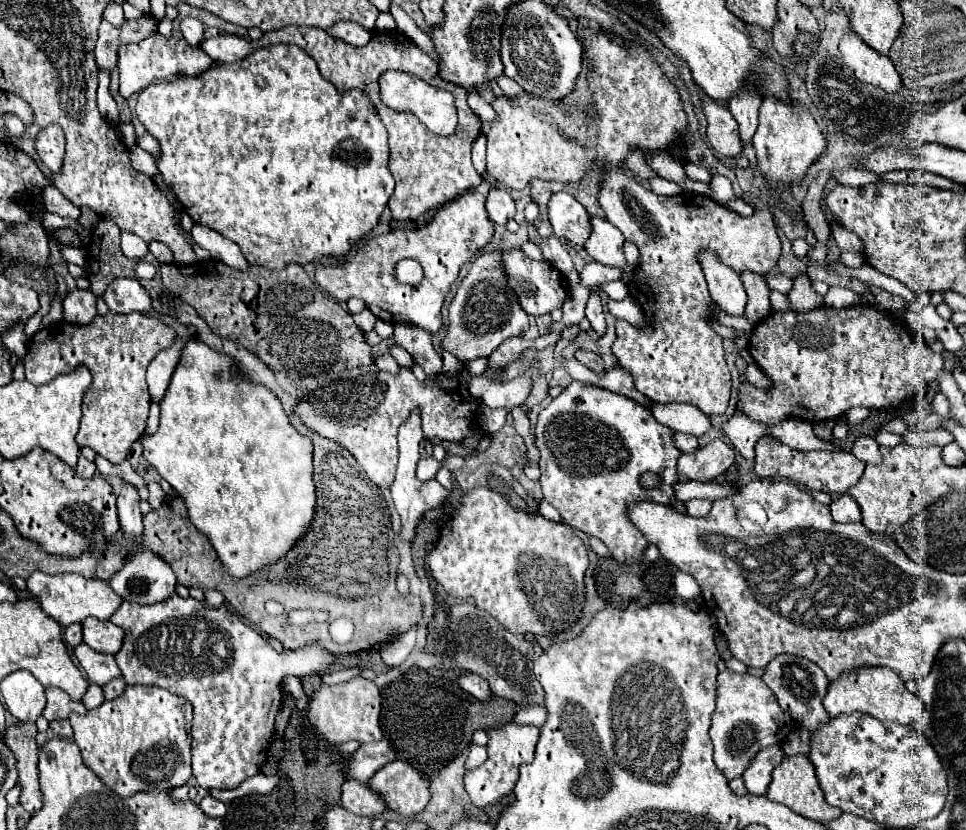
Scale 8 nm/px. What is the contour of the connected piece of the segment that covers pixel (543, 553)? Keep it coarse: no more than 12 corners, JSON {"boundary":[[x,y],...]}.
{"boundary":[[500,493],[462,495],[428,555],[452,597],[554,637],[588,547]]}

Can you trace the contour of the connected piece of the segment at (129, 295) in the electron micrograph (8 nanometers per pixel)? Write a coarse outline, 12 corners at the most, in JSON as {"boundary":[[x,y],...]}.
{"boundary":[[114,279],[102,297],[114,313],[148,313],[136,279]]}

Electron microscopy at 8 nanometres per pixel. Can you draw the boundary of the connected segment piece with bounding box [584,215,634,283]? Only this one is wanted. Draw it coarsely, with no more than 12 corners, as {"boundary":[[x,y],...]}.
{"boundary":[[592,217],[584,243],[588,255],[604,265],[622,267],[630,283],[620,231],[606,219]]}

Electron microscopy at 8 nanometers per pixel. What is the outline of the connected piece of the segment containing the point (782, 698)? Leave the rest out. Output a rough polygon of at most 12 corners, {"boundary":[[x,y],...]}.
{"boundary":[[778,655],[762,679],[800,727],[828,723],[828,679],[816,663]]}

